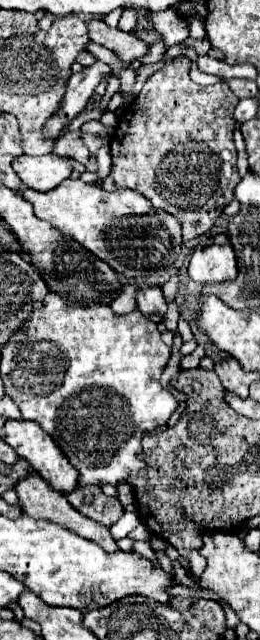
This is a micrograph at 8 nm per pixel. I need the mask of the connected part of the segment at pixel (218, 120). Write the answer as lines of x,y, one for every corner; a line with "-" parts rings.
179,56
145,80
141,94
123,110
115,134
111,136
109,148
113,168
103,182
103,188
109,192
119,188
137,190
141,194
147,192
147,198
155,208
185,208
175,212
175,218
179,218
183,226
183,240
197,238
213,228
223,208
235,198
233,190
241,180
235,168
237,154
233,150
233,110
239,98
229,90
225,80
215,86
197,86
189,78
189,68
191,60
187,56

